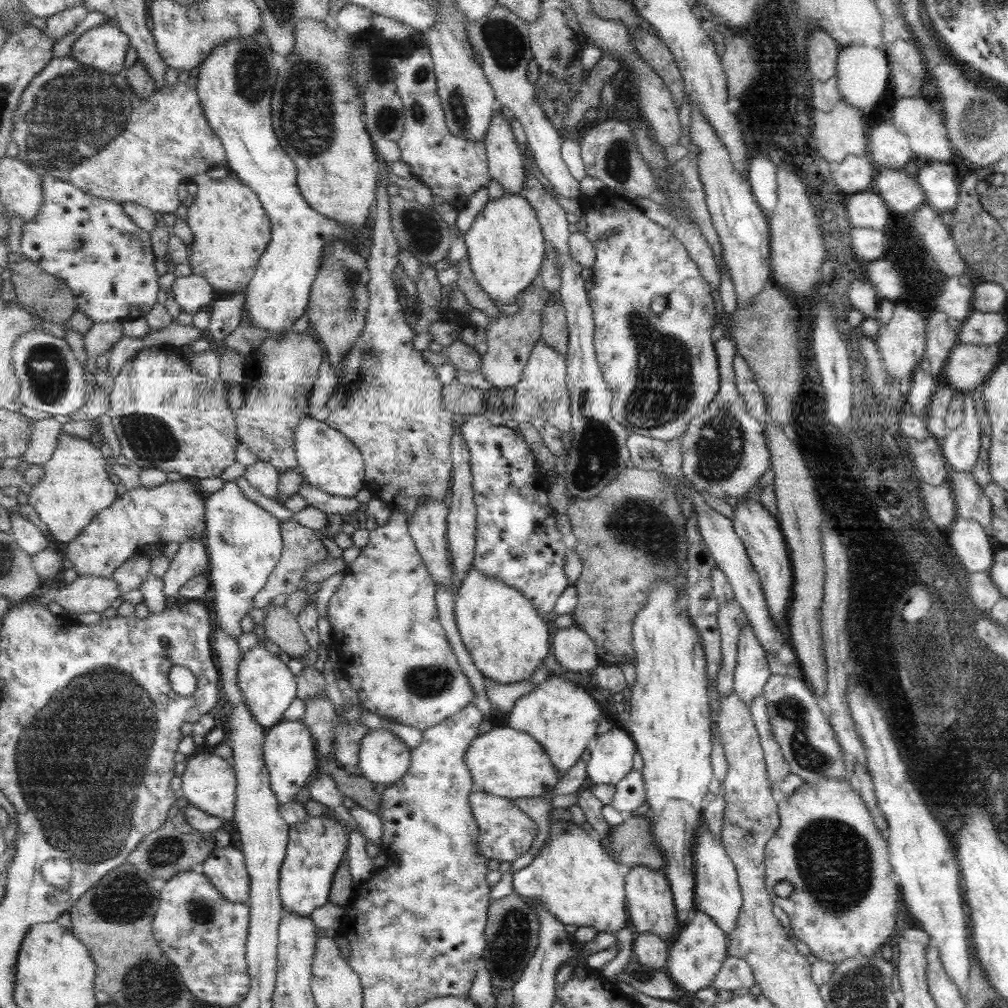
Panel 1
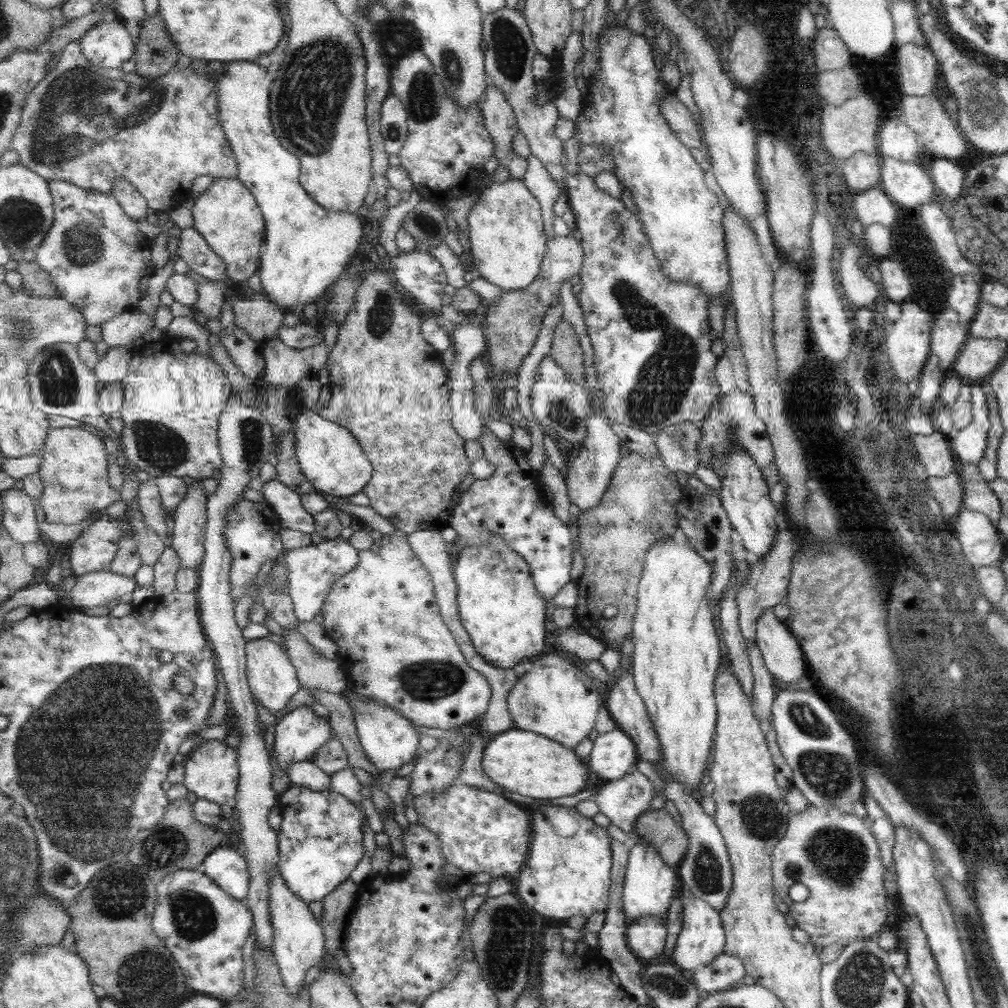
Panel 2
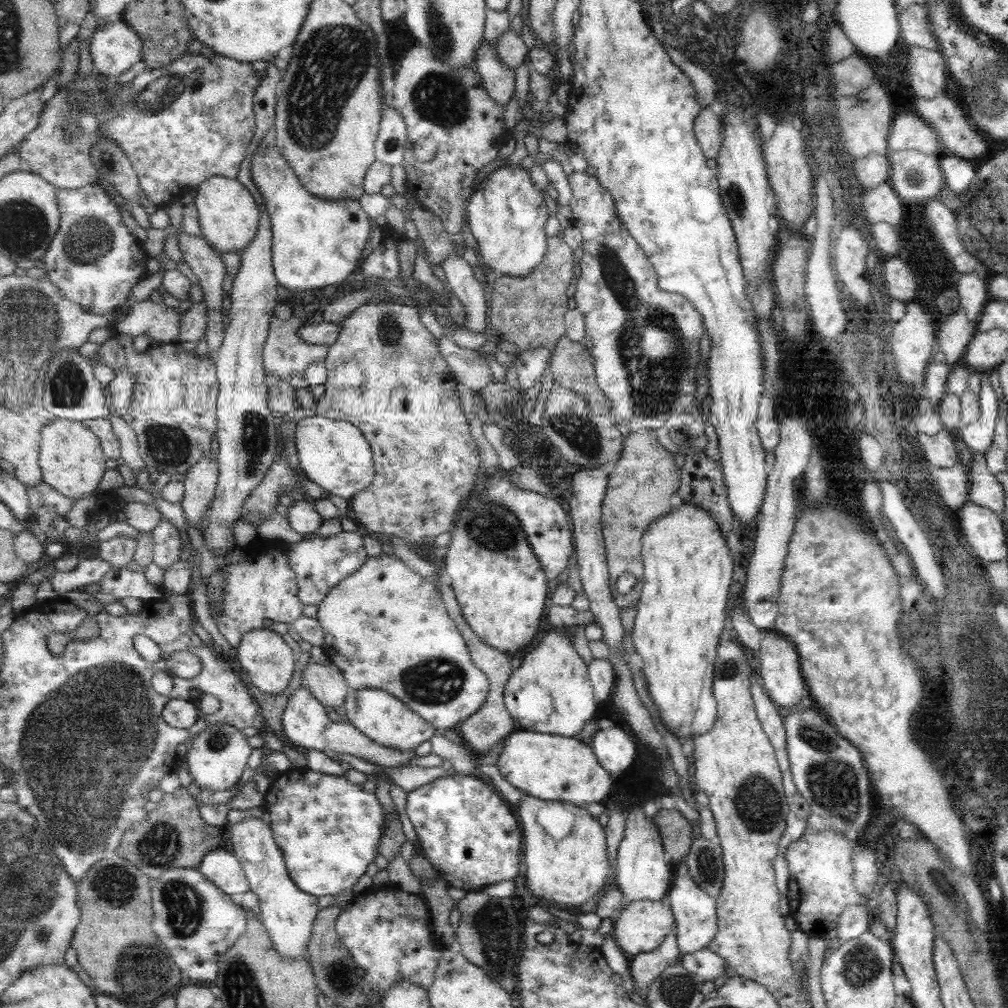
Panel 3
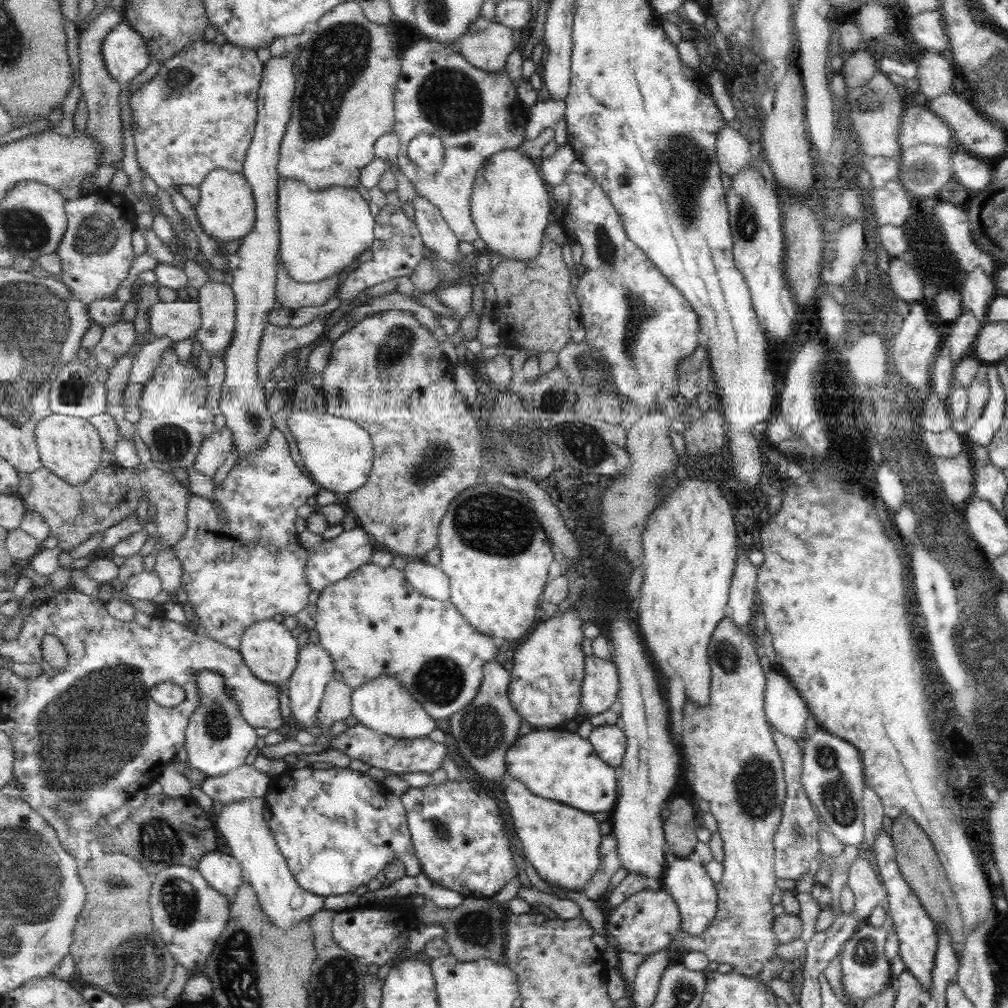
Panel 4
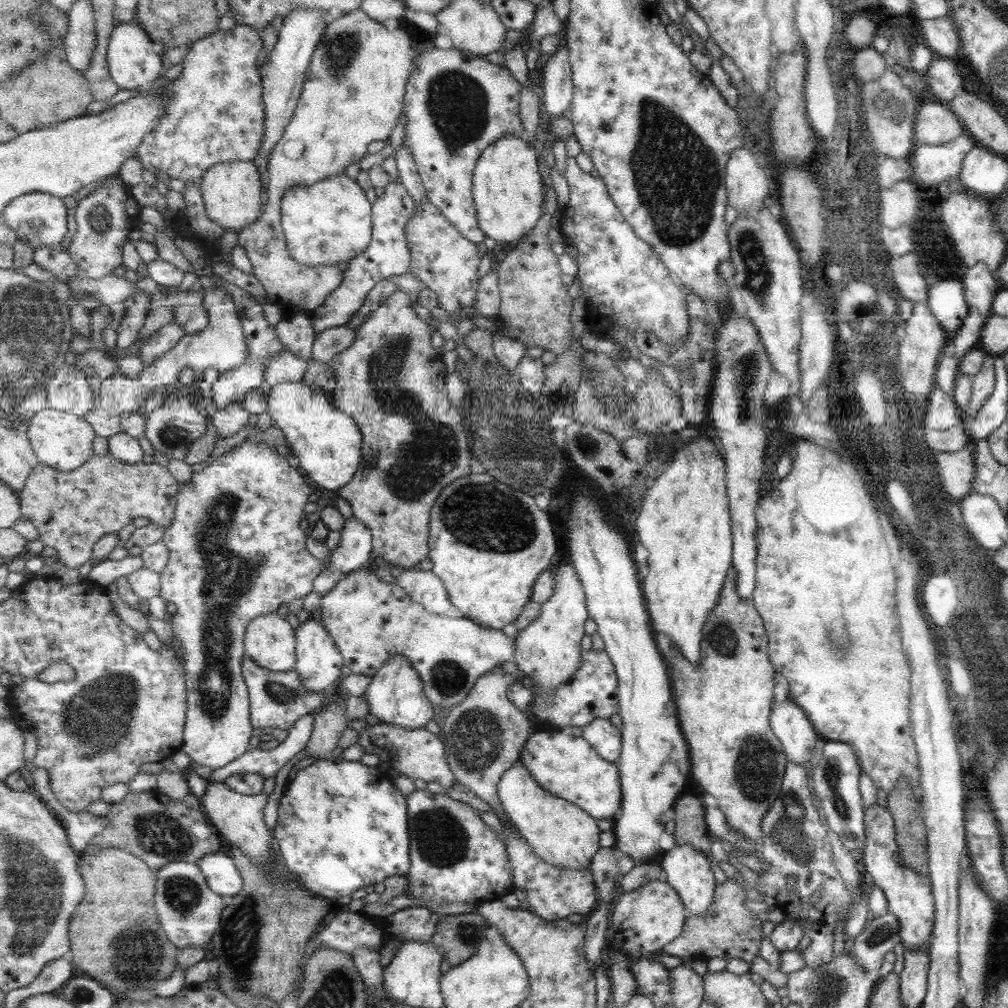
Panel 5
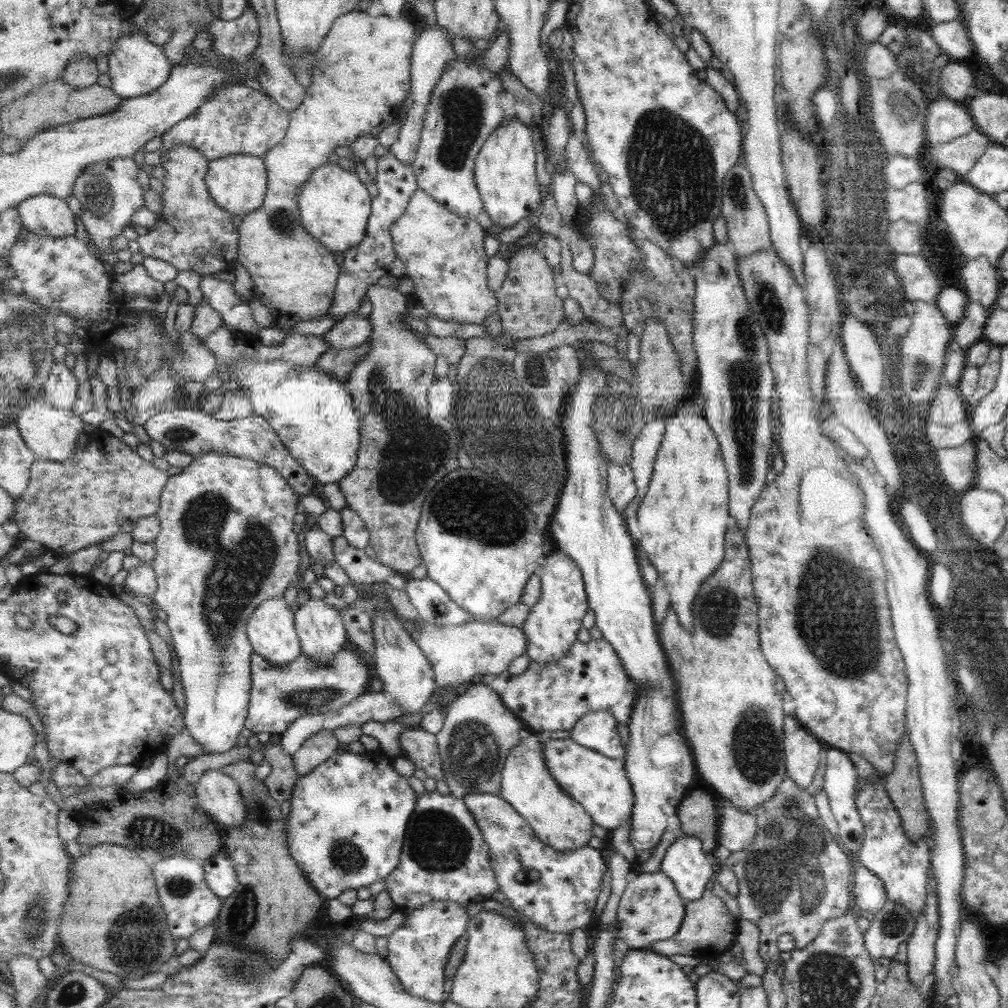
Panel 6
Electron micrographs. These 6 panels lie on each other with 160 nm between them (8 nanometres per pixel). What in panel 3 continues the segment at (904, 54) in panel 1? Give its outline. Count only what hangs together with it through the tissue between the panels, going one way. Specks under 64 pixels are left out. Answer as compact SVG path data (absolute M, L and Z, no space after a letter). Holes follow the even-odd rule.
M910 46L907 52L906 76L913 94L930 99L943 90L948 70L945 61L937 50L927 50Z

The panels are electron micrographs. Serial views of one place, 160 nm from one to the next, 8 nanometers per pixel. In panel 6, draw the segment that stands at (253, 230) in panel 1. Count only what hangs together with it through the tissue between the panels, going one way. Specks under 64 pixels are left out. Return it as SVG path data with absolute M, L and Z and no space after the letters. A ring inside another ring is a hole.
M234 154L210 162L206 183L211 196L231 214L247 217L264 205L268 194L268 168L264 157Z

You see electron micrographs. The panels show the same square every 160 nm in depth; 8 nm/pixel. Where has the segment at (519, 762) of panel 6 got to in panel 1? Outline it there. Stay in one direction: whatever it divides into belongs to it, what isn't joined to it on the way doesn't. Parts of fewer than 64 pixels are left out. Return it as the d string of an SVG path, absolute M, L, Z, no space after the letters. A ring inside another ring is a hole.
M550 820L549 838L532 863L513 875L513 892L527 900L541 901L561 922L577 927L594 926L599 932L613 932L629 926L630 915L625 895L626 870L609 853L594 834L587 834L581 825Z

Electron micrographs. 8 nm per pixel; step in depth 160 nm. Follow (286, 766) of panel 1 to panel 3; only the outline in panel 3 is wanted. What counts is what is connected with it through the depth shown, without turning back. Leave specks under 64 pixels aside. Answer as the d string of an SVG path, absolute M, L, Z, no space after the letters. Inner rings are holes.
M300 686L290 696L287 708L282 720L284 734L296 749L306 752L308 750L319 750L327 752L329 750L337 751L340 754L353 754L362 758L371 764L377 764L385 768L397 767L407 764L407 760L412 756L413 750L399 750L398 748L389 748L375 742L364 732L361 732L354 724L347 721L340 722L331 720L327 716L329 708L322 703L306 686Z

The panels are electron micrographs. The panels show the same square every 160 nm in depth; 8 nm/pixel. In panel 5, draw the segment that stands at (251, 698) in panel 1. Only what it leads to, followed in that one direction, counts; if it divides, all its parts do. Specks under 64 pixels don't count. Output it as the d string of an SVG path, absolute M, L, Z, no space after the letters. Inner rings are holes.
M259 615L248 626L246 654L273 672L293 670L298 662L296 631L296 623L289 617Z

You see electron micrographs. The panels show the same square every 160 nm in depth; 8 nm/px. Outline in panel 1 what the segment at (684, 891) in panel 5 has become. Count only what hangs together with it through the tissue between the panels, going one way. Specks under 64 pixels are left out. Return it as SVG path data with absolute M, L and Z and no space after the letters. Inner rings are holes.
M697 910L686 926L681 928L675 941L671 942L670 956L666 964L667 972L688 998L696 992L709 988L717 971L726 957L727 936L706 912Z

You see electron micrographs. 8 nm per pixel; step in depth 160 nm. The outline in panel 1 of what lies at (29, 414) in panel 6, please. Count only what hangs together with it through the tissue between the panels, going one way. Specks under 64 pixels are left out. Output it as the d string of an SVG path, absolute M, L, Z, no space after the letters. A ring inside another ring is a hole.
M62 432L53 456L43 468L43 481L27 491L28 504L59 542L73 542L98 513L105 511L118 499L117 480L112 476L111 460L105 458L103 452L87 438Z

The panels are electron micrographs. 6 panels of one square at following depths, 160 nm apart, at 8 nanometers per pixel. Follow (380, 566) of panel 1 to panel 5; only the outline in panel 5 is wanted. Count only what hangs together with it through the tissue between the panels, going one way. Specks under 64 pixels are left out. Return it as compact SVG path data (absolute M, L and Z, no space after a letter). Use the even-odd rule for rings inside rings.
M371 566L347 573L331 592L322 596L319 609L322 612L322 615L320 616L322 624L326 625L326 629L335 639L335 644L338 644L338 647L342 651L346 672L363 674L372 678L375 676L375 673L382 667L385 667L396 654L406 656L406 658L411 661L413 668L422 675L423 684L425 684L426 687L426 695L430 701L435 707L444 708L445 710L450 710L456 706L458 707L467 698L467 695L470 694L471 689L475 686L477 680L481 679L483 675L491 671L498 670L503 662L513 660L515 653L517 652L517 640L515 636L509 636L503 630L493 628L492 626L481 625L465 616L450 617L431 614L423 604L419 604L419 602L416 602L415 599L412 599L411 596L409 596L409 593L397 582L397 579L394 583L384 582L379 579L379 574L376 574Z

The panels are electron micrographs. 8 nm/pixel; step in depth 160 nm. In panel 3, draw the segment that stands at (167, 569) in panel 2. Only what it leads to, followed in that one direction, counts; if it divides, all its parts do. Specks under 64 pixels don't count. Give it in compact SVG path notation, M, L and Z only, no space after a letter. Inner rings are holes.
M162 517L159 526L152 531L154 540L154 563L165 571L181 560L183 540L179 536L179 530Z

